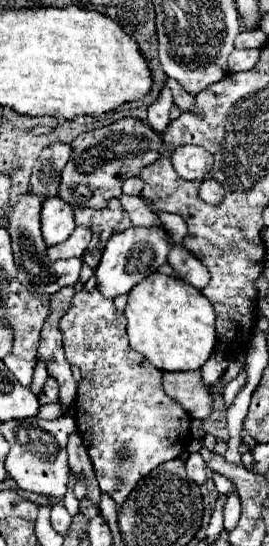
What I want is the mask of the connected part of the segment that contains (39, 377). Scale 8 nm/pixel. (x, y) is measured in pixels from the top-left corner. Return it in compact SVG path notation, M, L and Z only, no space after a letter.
M38 361L36 371L34 371L34 383L32 383L32 387L30 387L36 395L38 395L38 389L42 389L46 377L48 377L48 373L46 373L46 361Z

